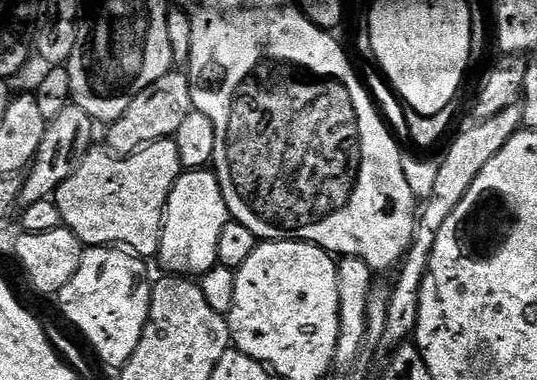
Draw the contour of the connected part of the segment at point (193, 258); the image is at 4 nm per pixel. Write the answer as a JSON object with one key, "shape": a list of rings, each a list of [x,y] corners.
{"shape":[[[213,169],[183,172],[168,196],[166,214],[162,217],[162,239],[156,258],[157,261],[162,261],[162,266],[166,269],[163,271],[174,276],[200,276],[218,265],[218,241],[227,221],[228,211],[224,204],[224,196],[218,183],[218,176]]]}

